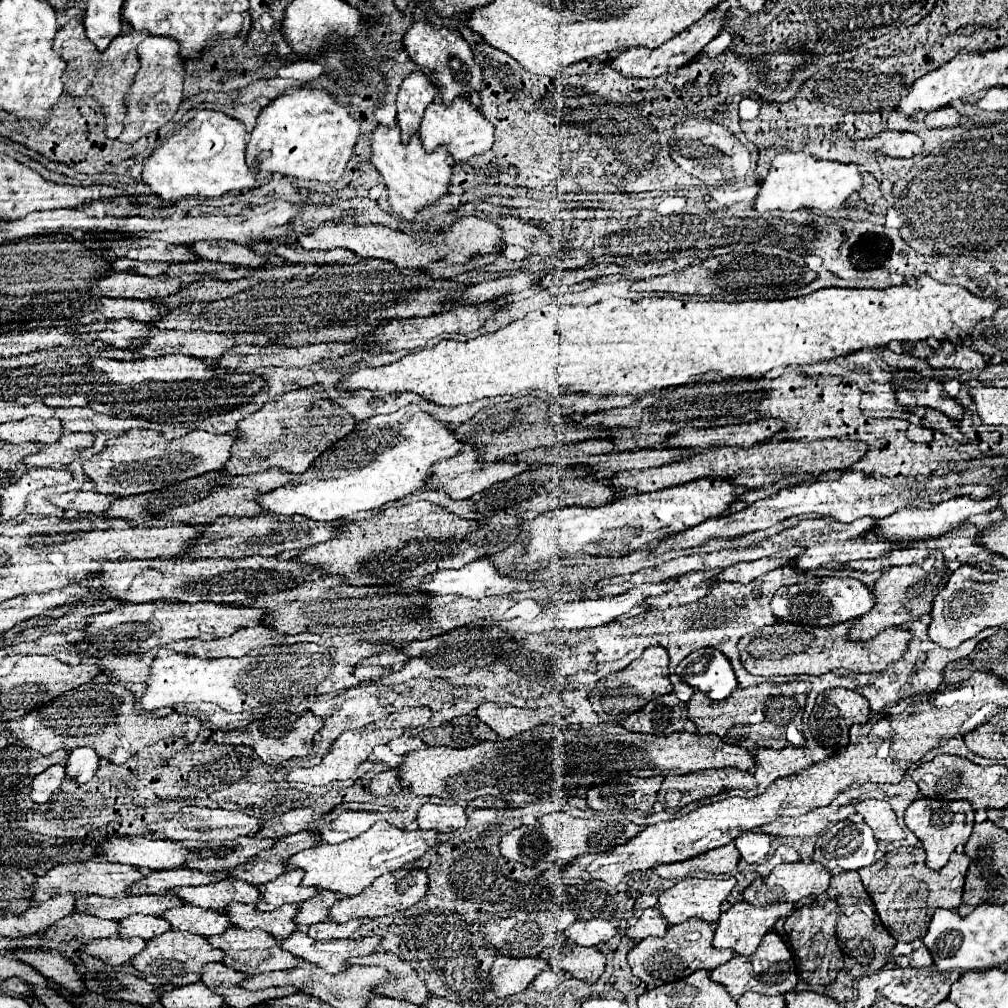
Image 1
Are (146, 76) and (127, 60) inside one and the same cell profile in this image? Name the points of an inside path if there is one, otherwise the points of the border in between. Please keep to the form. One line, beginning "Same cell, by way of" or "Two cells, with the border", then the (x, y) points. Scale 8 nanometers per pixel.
Two cells, with the border (118, 139), (124, 127), (124, 98), (126, 98), (133, 84), (136, 72), (140, 69), (136, 48), (148, 36)

